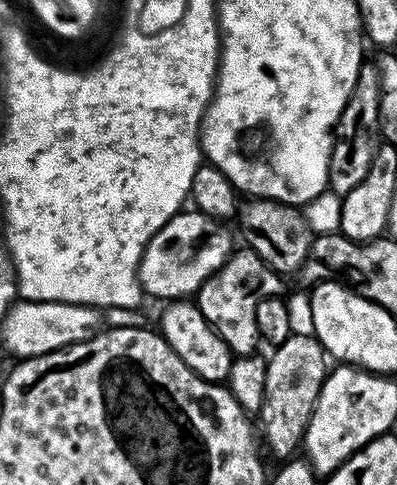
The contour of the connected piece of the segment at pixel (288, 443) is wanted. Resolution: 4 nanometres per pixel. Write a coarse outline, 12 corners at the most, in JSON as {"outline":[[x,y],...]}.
{"outline":[[294,333],[266,361],[265,422],[272,454],[287,460],[319,396],[307,372],[317,352]]}

